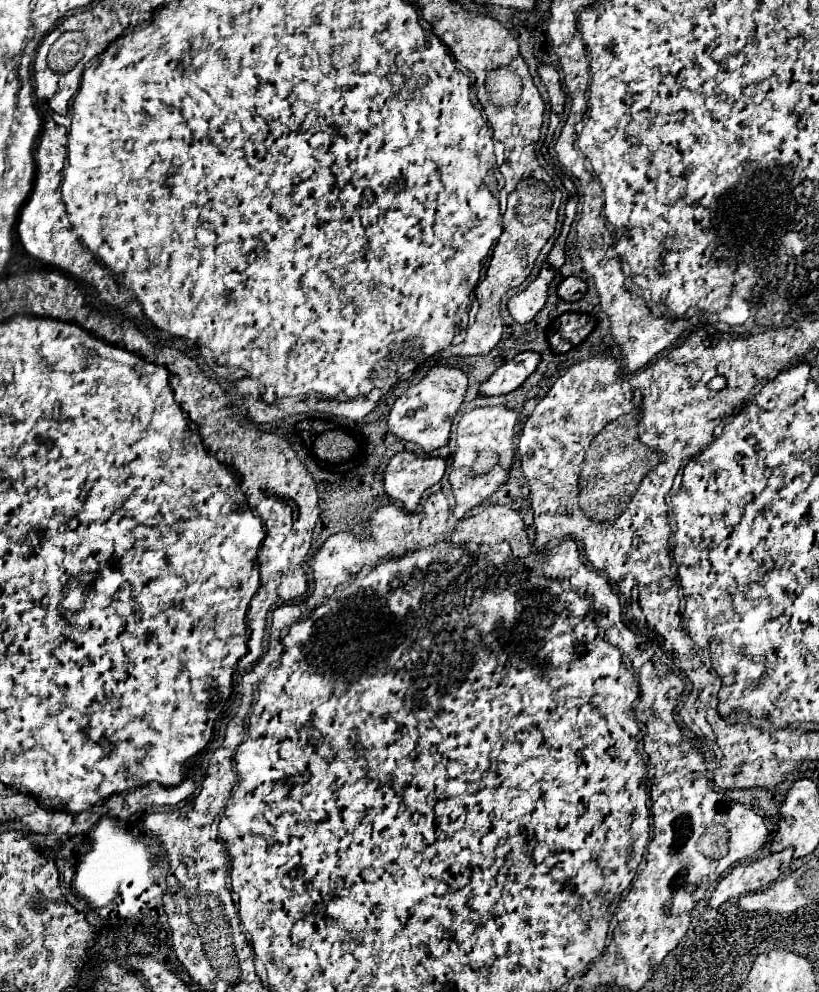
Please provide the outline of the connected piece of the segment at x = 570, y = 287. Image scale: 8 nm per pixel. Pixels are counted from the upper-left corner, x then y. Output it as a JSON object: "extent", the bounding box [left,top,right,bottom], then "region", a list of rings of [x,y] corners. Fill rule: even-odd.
{"extent":[558,276,588,302],"region":[[[570,276],[566,278],[560,286],[558,286],[558,296],[566,302],[572,302],[572,300],[578,300],[586,294],[588,290],[588,284],[582,280],[582,278],[576,278],[576,276]]]}

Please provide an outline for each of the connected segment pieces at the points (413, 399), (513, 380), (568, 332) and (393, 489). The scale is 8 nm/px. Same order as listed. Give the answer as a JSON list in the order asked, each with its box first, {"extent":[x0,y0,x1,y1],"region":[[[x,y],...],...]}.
[{"extent":[388,366,468,454],"region":[[[452,366],[432,368],[422,382],[412,386],[406,394],[402,394],[394,402],[388,416],[388,432],[392,432],[400,440],[420,444],[426,454],[446,446],[450,440],[452,418],[460,410],[466,390],[468,390],[468,376],[460,368],[452,368]]]},{"extent":[480,352,540,396],"region":[[[522,352],[504,366],[500,366],[494,376],[490,376],[482,386],[480,394],[484,396],[496,396],[496,394],[508,394],[524,384],[524,380],[536,370],[540,364],[538,352]]]},{"extent":[548,312,596,352],"region":[[[568,312],[562,314],[550,328],[548,328],[548,342],[554,352],[568,352],[570,348],[578,346],[586,340],[586,336],[596,328],[596,322],[590,314],[582,312]]]},{"extent":[384,452,446,512],"region":[[[398,452],[384,472],[386,492],[400,500],[408,512],[414,512],[424,492],[438,484],[446,472],[446,460],[436,456],[418,456],[414,452]]]}]

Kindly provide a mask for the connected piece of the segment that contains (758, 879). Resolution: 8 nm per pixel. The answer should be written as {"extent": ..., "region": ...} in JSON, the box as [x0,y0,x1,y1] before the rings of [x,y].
{"extent":[710,848,794,908],"region":[[[786,848],[778,854],[770,854],[766,858],[760,858],[752,864],[736,866],[730,874],[724,876],[724,880],[712,892],[710,908],[718,908],[732,898],[756,892],[756,890],[776,882],[790,868],[790,864],[794,860],[792,854],[794,854],[792,848]]]}

